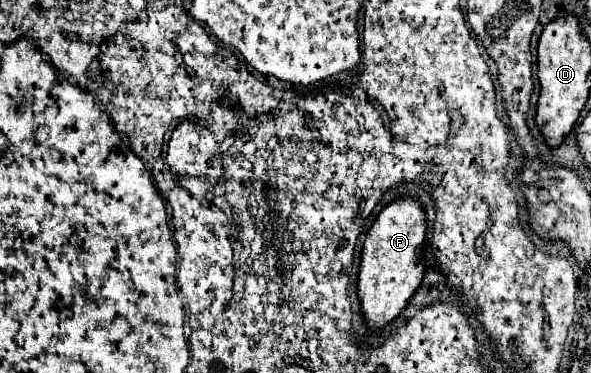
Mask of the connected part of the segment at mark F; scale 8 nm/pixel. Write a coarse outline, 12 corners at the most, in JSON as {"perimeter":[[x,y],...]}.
{"perimeter":[[402,195],[370,227],[362,313],[382,329],[426,273],[426,211]]}

